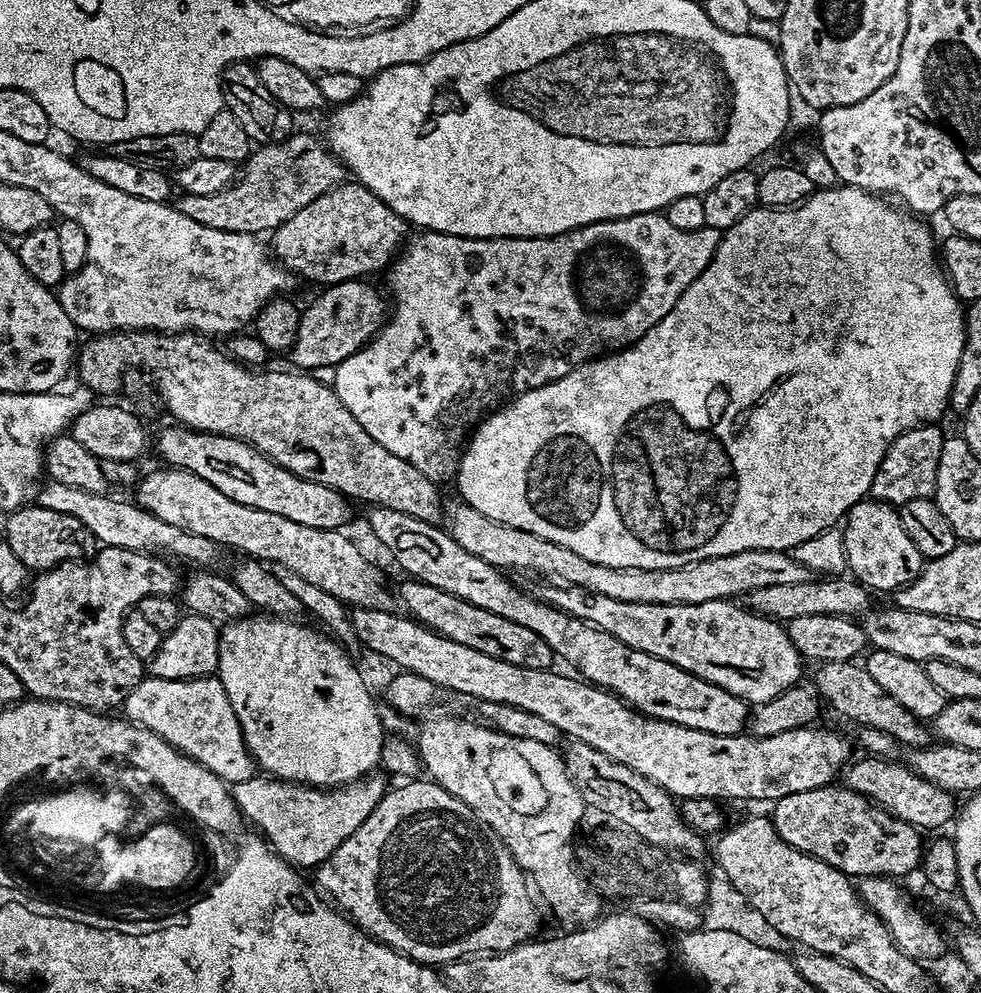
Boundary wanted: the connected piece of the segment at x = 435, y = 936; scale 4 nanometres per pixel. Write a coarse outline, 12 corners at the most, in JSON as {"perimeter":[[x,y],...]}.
{"perimeter":[[389,787],[315,869],[425,966],[540,924],[526,873],[454,794]]}

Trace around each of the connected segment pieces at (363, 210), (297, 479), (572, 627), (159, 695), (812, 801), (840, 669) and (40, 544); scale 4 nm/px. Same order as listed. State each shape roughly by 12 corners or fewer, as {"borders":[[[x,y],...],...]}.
{"borders":[[[345,182],[286,218],[270,252],[319,286],[372,278],[408,221]],[[164,428],[165,465],[290,522],[339,530],[349,497],[245,440]],[[375,506],[394,564],[534,630],[654,720],[738,736],[748,701],[523,592],[443,527]],[[145,675],[122,712],[229,786],[257,775],[219,675]],[[843,786],[770,812],[790,846],[850,878],[922,864],[921,829]],[[821,663],[814,688],[856,726],[927,748],[929,725],[863,663]],[[25,506],[3,539],[30,570],[83,561],[94,544],[70,514]]]}

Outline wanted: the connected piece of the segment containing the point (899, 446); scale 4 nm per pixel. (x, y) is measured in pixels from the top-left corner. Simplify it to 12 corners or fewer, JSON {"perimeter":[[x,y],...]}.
{"perimeter":[[920,424],[892,443],[871,499],[935,497],[946,432]]}

